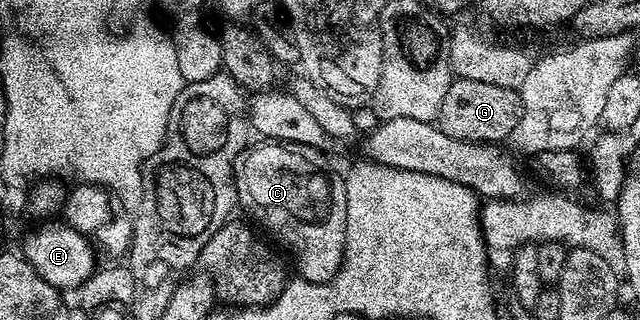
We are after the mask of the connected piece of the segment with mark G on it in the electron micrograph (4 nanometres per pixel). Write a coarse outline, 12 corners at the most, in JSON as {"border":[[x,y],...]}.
{"border":[[456,79],[435,124],[450,139],[504,143],[515,89]]}

